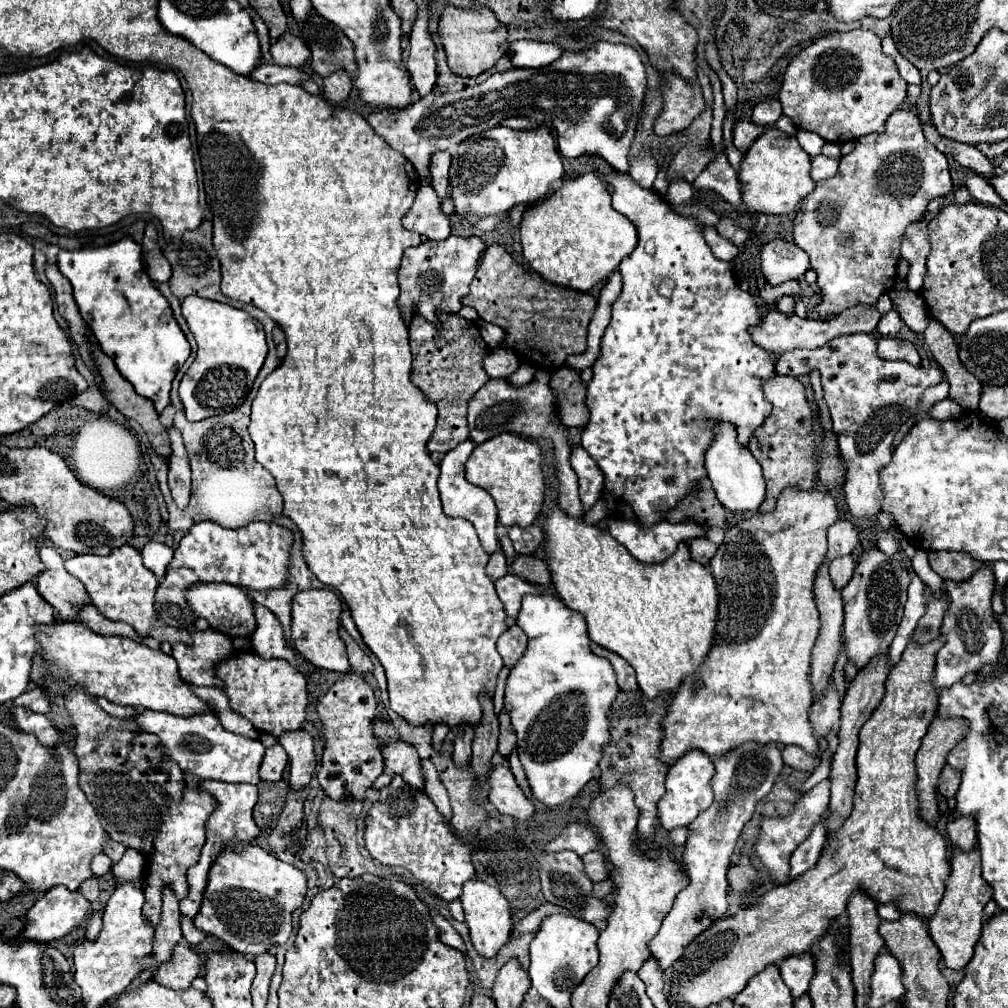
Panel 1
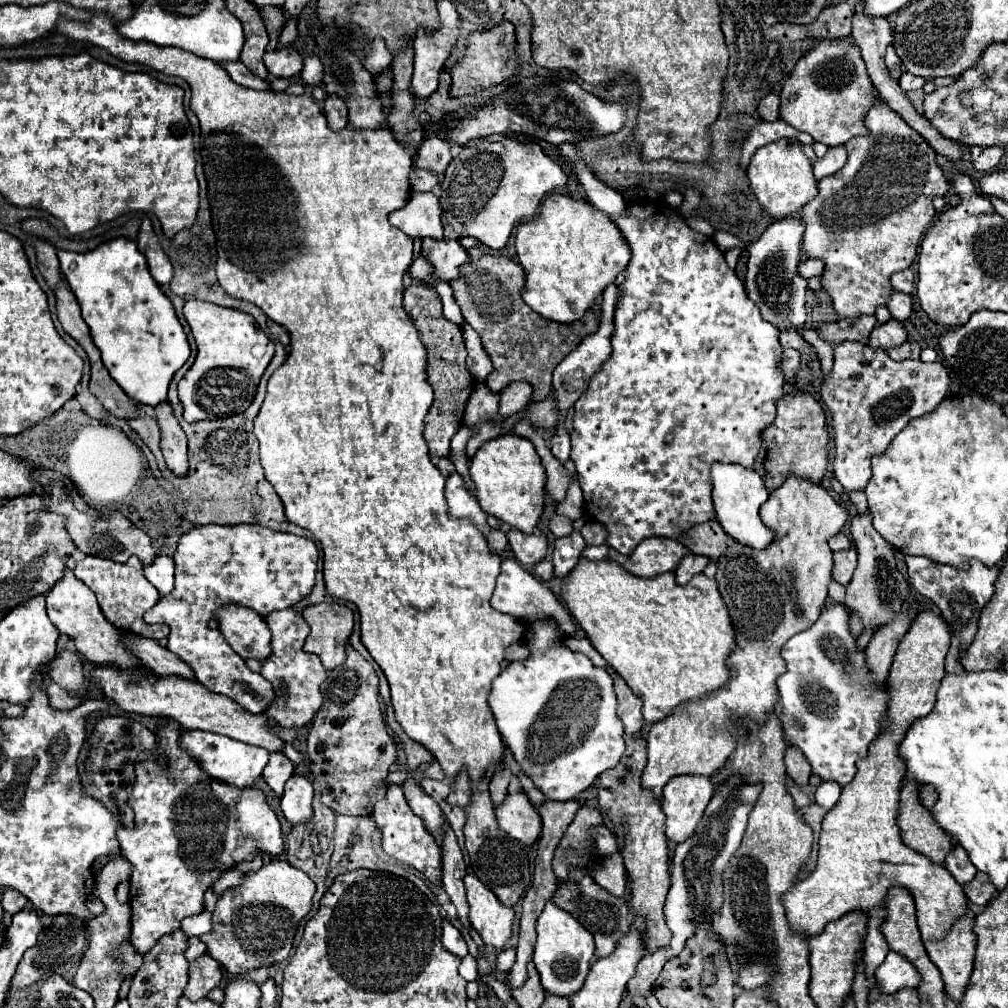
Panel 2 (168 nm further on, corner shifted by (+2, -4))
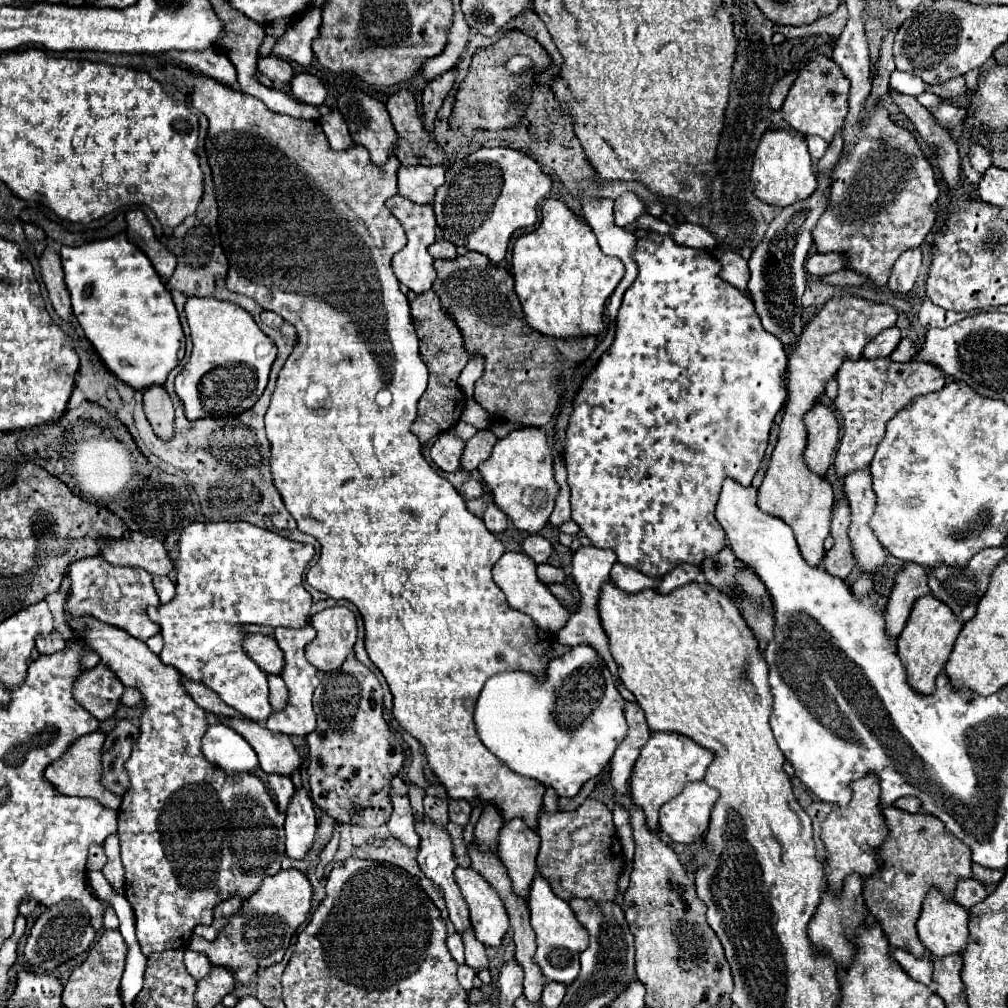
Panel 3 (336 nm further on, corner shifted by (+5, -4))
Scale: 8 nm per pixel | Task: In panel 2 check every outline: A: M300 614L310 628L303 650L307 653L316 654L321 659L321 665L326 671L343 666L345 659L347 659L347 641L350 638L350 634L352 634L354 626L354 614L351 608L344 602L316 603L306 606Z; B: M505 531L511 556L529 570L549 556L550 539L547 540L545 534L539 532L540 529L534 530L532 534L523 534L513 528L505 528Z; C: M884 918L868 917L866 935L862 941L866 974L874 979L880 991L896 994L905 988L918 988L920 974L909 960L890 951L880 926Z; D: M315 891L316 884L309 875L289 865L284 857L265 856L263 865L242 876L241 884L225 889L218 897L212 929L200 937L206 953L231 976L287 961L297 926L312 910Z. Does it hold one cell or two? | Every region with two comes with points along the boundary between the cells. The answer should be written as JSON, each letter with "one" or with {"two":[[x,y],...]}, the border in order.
{"A":"one","B":"one","C":{"two":[[890,951],[876,968],[873,977]]},"D":"one"}

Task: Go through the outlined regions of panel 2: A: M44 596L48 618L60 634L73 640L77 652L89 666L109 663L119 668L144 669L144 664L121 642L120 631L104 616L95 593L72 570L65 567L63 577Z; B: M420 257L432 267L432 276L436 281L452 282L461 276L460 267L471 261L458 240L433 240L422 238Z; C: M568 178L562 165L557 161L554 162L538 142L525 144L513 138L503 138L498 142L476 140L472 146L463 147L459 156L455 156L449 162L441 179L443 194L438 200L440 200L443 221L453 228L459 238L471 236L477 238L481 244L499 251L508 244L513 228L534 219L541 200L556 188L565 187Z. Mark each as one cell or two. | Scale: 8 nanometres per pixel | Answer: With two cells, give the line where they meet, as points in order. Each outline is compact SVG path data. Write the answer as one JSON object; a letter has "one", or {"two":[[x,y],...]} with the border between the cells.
{"A":"one","B":"one","C":"one"}

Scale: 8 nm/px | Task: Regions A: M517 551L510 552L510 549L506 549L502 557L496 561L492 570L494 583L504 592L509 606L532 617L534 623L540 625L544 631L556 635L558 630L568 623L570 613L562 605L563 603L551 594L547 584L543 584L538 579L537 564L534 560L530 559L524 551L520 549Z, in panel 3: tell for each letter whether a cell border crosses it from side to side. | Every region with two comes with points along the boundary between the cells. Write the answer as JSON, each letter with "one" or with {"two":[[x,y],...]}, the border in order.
{"A":"one"}

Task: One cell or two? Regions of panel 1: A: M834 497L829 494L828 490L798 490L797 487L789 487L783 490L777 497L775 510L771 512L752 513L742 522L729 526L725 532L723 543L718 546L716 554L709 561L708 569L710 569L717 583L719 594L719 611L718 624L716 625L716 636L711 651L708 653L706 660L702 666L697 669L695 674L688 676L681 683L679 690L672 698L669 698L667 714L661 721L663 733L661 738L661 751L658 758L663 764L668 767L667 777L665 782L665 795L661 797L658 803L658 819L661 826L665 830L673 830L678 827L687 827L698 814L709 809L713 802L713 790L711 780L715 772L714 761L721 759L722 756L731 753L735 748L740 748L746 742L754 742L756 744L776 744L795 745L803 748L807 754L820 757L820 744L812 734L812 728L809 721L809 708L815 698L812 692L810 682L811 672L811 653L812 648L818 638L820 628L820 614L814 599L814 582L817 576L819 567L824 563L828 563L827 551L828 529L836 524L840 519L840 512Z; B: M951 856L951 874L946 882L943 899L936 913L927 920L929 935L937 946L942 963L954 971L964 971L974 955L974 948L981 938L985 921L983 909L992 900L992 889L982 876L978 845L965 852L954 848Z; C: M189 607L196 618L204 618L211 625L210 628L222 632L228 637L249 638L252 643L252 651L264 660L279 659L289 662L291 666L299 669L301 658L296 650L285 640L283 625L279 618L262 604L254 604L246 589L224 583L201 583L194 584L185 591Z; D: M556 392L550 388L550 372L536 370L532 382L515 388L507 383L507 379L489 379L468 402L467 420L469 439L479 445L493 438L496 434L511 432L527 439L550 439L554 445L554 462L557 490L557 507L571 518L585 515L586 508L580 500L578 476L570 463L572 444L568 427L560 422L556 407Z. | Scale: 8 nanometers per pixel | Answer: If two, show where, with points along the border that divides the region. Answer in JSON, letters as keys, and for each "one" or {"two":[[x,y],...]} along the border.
{"A":{"two":[[713,761],[703,751],[690,750],[678,757],[668,767]]},"B":"one","C":{"two":[[254,604],[255,628],[250,638]]},"D":"one"}

